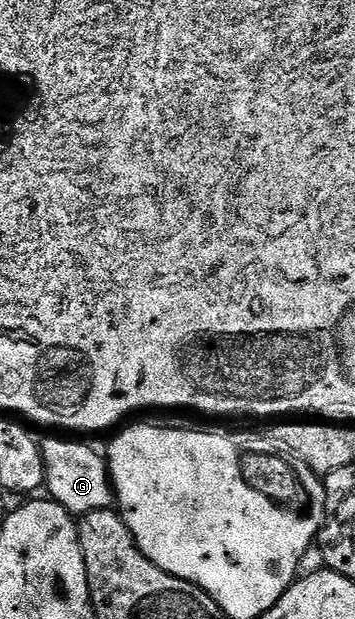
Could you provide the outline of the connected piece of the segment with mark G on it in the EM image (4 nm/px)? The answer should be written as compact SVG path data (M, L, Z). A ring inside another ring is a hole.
M69 439L40 440L41 456L45 466L44 490L48 498L58 503L74 517L92 511L108 511L114 506L113 483L109 479L109 464L106 456L92 451L85 443L72 443Z

